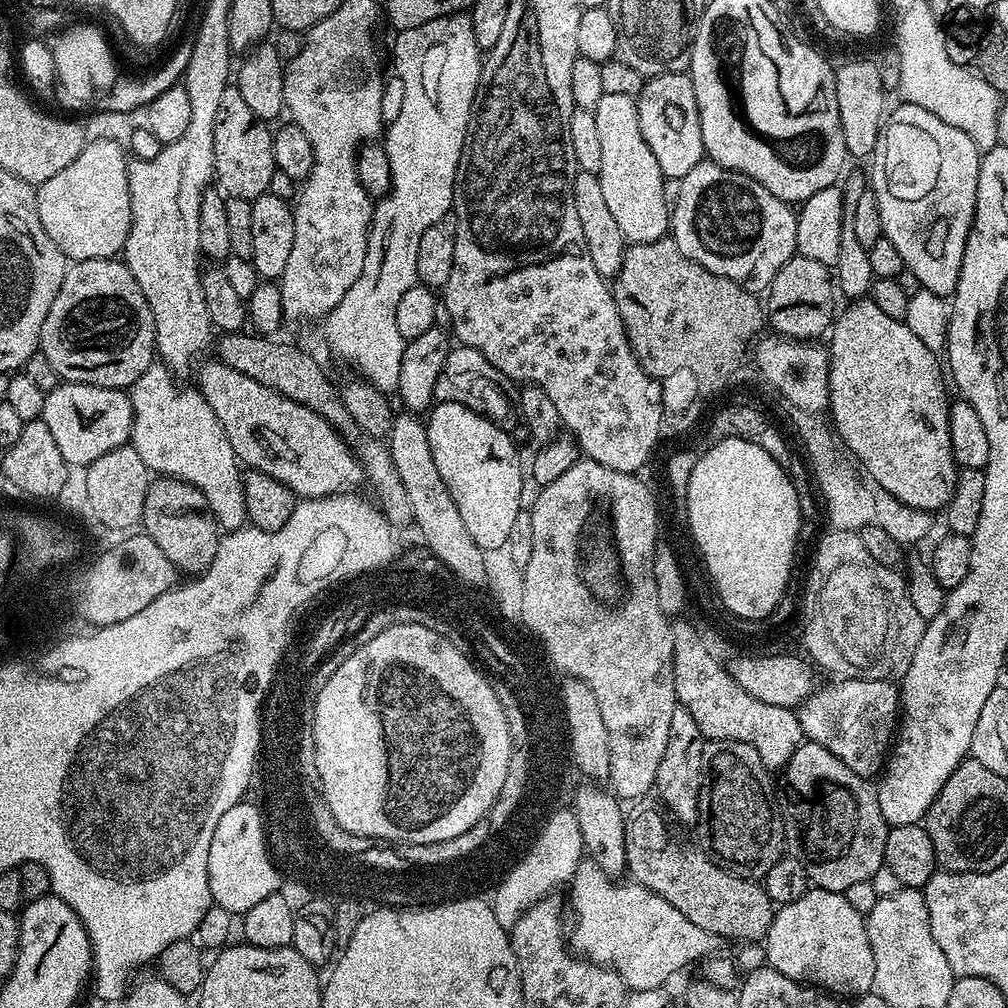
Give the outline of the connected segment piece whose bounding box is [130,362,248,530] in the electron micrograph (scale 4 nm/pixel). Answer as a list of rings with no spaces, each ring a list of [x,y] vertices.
[[[154,362],[131,386],[132,398],[132,439],[134,450],[146,462],[149,473],[157,477],[172,477],[189,483],[202,492],[209,504],[209,510],[221,529],[245,527],[248,520],[246,498],[244,497],[244,478],[242,465],[234,454],[234,446],[230,446],[230,438],[226,438],[226,430],[222,430],[222,422],[218,422],[214,410],[210,410],[210,402],[202,398],[198,390],[183,392],[176,385],[177,377],[163,362]]]

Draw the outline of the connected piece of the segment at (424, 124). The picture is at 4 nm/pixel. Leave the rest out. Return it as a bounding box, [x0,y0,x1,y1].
[322,14,482,394]

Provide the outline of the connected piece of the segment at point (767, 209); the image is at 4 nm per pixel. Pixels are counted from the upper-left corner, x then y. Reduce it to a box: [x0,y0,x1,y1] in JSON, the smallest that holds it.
[670,158,797,294]

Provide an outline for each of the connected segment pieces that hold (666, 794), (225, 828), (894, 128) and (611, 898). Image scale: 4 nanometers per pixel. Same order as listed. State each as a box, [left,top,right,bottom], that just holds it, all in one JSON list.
[[655,706,705,824],[208,803,282,914],[870,103,982,298],[570,863,722,991]]

